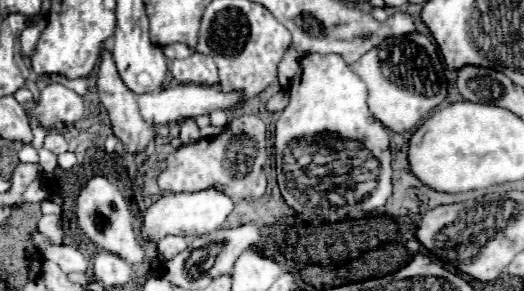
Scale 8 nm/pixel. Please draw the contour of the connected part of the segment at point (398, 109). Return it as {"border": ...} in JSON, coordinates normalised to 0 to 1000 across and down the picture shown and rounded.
{"border":[[[802,113],[744,127],[668,223],[702,292],[702,375],[737,443],[771,457],[809,416],[851,340],[847,230],[832,162]]]}

